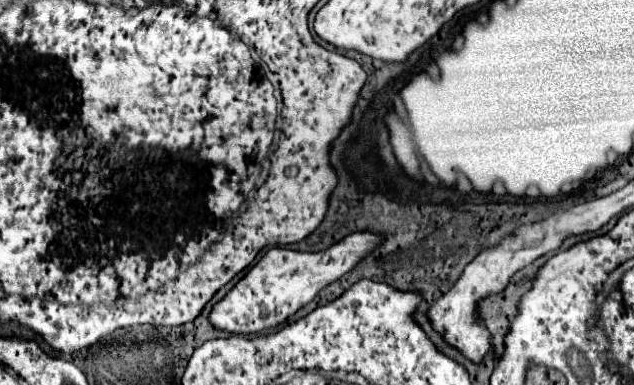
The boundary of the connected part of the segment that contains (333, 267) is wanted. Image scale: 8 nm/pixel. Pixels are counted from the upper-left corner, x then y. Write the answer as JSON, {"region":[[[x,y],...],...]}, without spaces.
{"region":[[[353,233],[319,253],[301,253],[288,247],[274,246],[225,295],[225,299],[213,307],[209,321],[221,331],[237,335],[255,335],[265,329],[275,329],[307,305],[321,289],[349,273],[369,251],[379,247],[379,243],[381,237],[375,233]]]}

